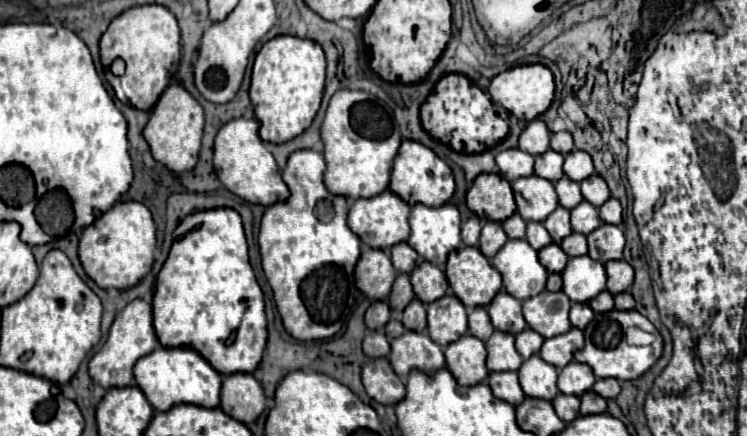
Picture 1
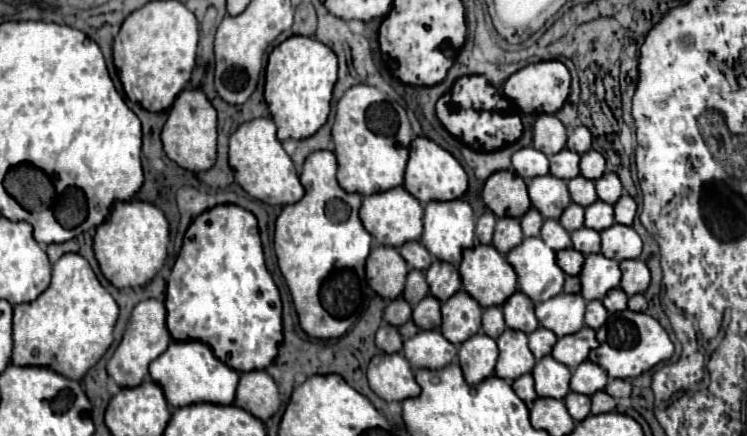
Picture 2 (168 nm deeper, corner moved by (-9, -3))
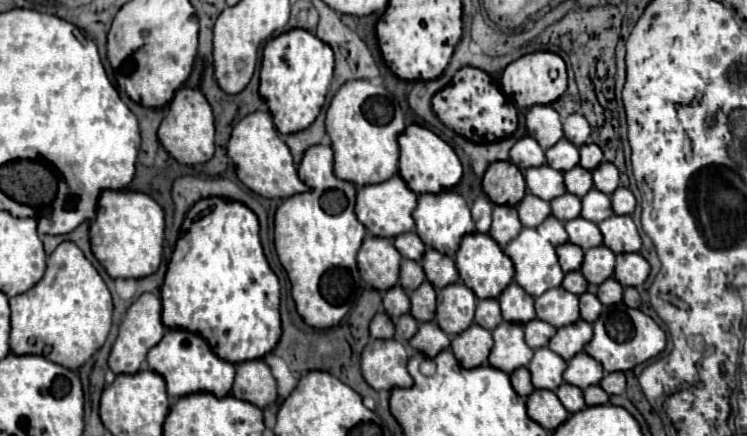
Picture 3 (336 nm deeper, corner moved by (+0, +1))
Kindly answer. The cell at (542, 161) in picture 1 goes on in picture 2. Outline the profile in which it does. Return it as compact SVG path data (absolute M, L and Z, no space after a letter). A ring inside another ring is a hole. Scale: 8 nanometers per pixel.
M562 149L560 153L556 153L556 155L550 157L550 173L554 177L558 177L558 179L570 181L570 179L574 179L574 177L580 175L578 161L580 161L580 155L578 153L568 151L568 149Z

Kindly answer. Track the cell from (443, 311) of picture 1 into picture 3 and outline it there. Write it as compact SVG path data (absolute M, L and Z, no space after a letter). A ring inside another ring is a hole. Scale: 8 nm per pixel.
M457 281L437 293L437 323L447 335L457 335L473 323L475 293Z

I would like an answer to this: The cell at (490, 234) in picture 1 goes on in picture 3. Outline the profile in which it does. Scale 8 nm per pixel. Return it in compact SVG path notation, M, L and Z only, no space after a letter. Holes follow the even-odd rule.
M495 205L493 207L493 225L489 235L501 245L501 249L517 237L517 233L521 231L521 221L517 215L517 209L511 205Z

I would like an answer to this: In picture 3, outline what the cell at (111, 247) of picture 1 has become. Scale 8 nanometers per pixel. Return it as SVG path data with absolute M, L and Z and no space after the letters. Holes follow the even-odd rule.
M107 189L101 193L97 203L97 217L91 223L91 251L113 279L139 279L155 273L161 265L163 239L165 215L155 199L139 191Z

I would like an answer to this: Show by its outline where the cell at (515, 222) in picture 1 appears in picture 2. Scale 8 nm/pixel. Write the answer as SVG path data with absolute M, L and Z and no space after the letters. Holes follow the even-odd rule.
M530 207L528 213L520 219L520 225L522 225L522 233L524 233L524 237L536 237L536 235L540 233L542 221L544 221L542 215L540 215L534 207Z

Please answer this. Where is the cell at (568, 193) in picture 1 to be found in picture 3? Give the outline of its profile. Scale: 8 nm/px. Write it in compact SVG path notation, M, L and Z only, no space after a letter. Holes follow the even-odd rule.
M581 165L573 167L571 171L565 173L565 187L569 193L583 197L591 187L593 187L593 179L591 179L591 171L583 169Z

